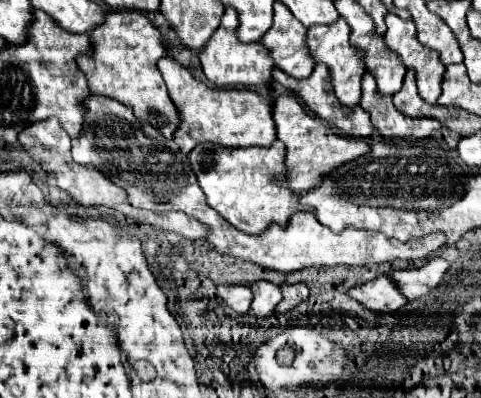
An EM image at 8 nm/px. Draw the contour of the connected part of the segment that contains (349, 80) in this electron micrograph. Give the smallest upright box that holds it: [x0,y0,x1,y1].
[305,18,365,108]

